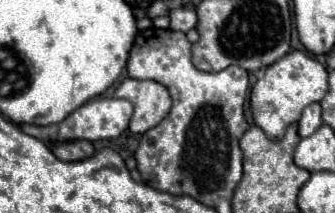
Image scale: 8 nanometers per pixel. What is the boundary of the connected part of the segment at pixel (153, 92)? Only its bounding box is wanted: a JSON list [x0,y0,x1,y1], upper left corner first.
[114,79,170,133]

